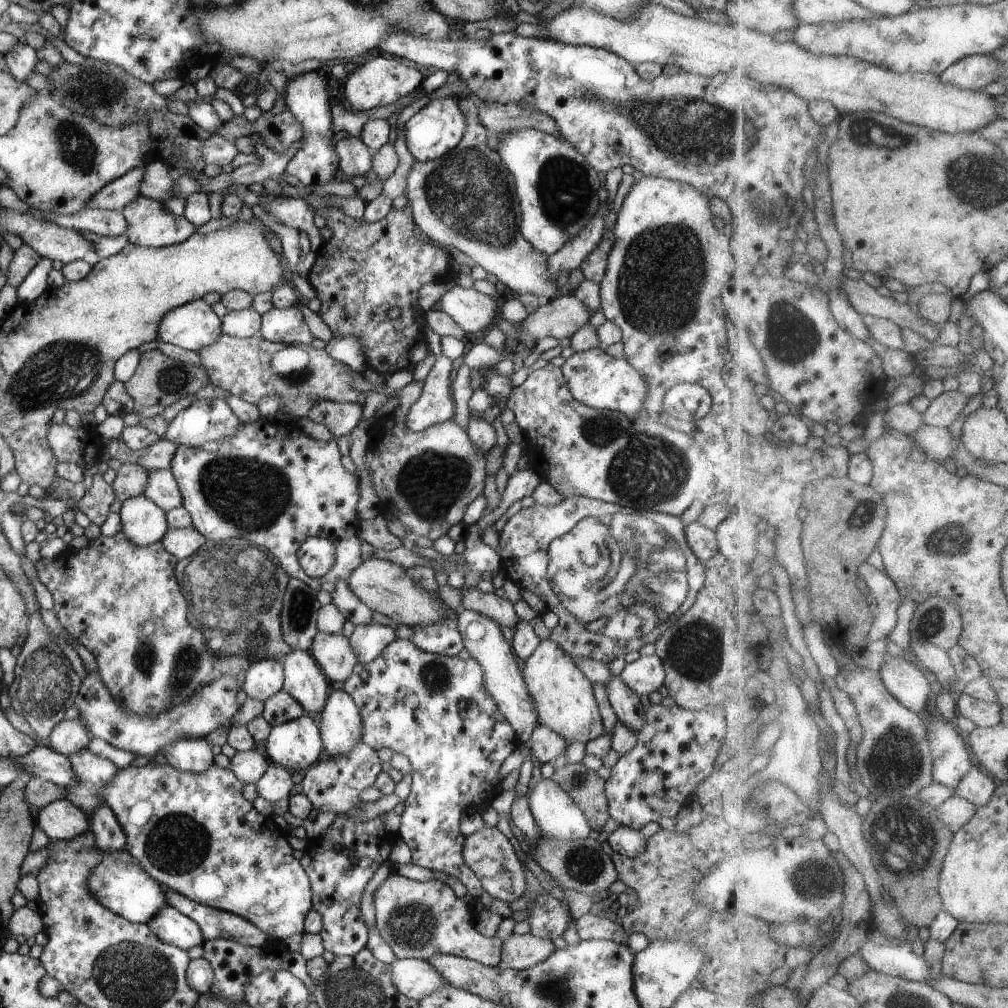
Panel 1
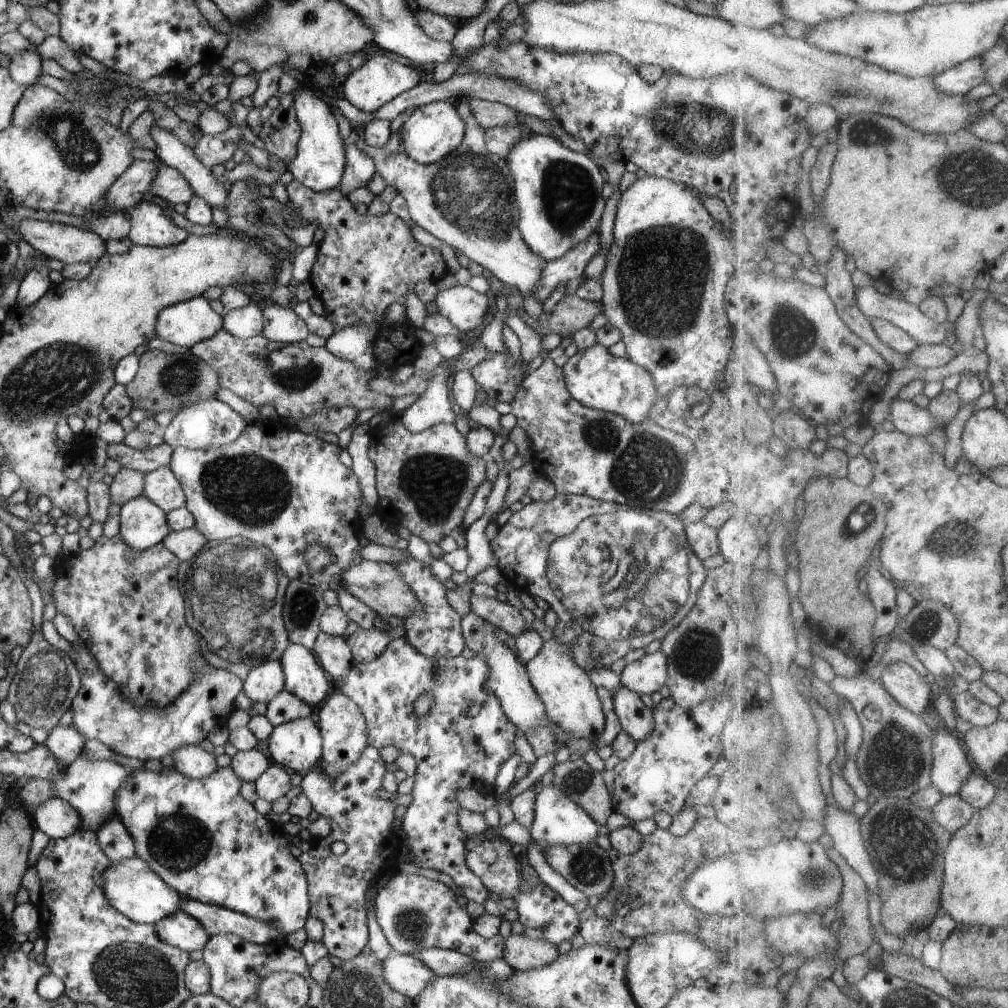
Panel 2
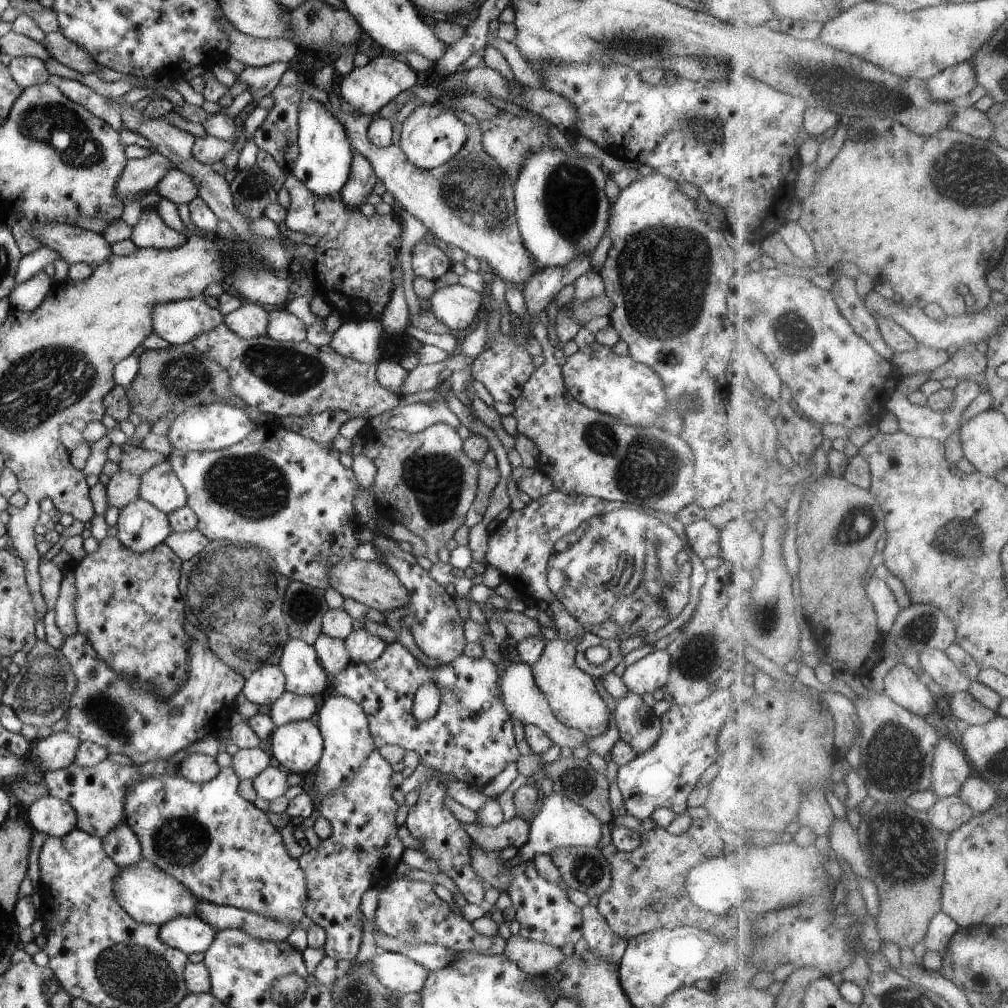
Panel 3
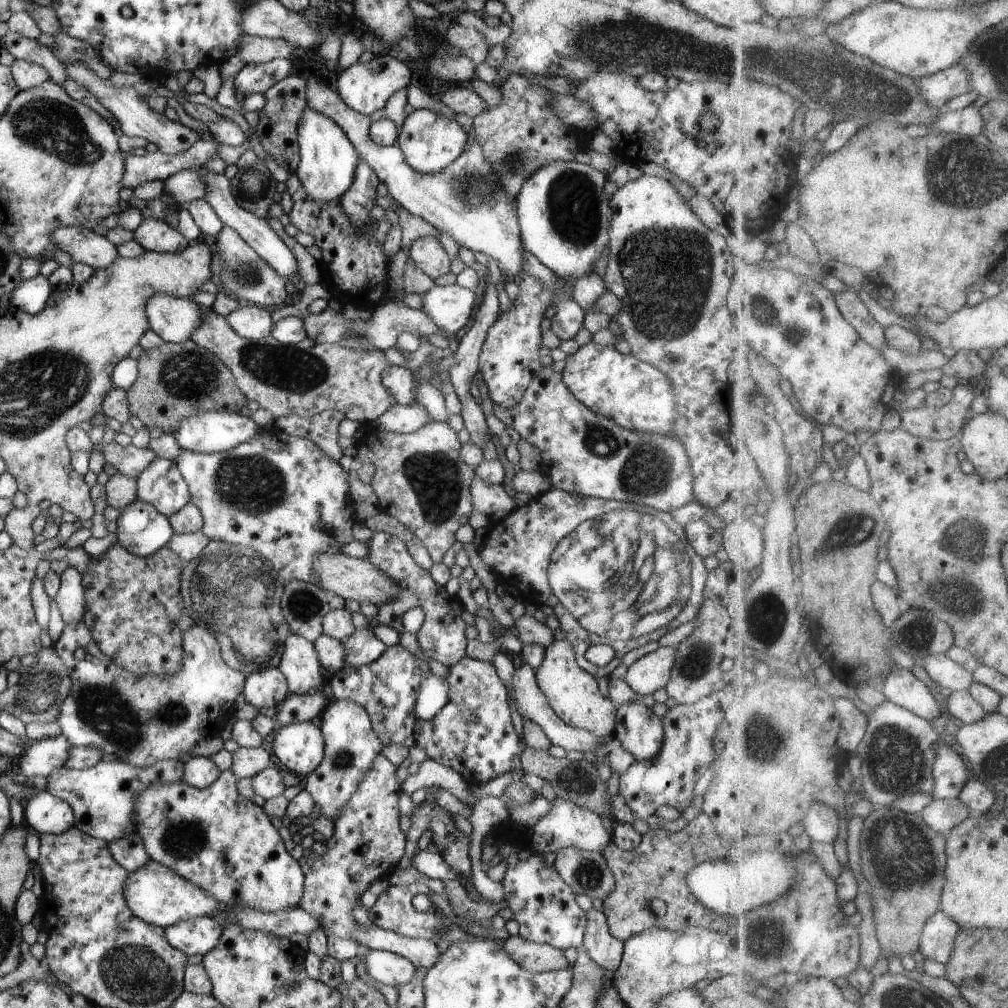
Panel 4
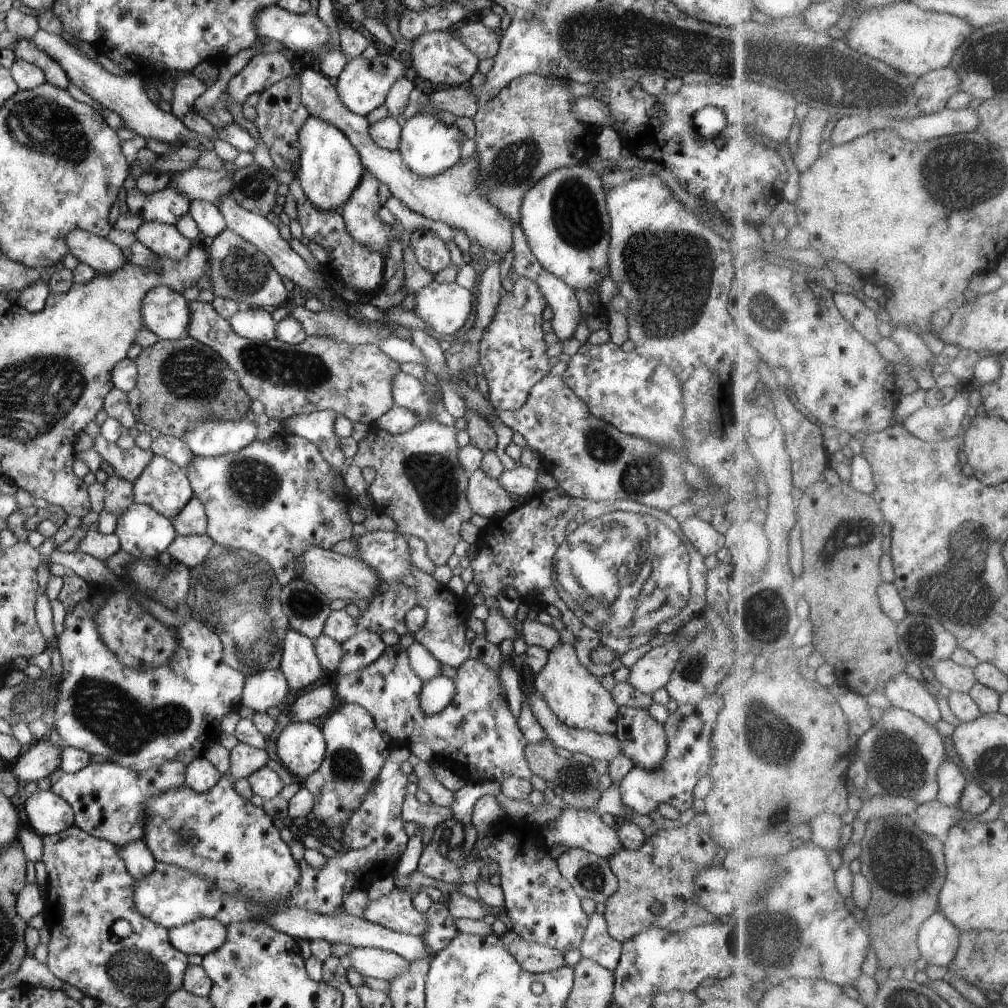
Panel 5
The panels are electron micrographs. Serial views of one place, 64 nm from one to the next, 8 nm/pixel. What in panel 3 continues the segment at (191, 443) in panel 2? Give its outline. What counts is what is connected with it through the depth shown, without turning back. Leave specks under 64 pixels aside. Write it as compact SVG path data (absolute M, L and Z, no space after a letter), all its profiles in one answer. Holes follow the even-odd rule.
M208 404L208 406L194 406L180 414L174 422L169 424L168 438L174 449L184 451L216 451L229 448L244 440L257 424L252 421L240 407L228 404Z

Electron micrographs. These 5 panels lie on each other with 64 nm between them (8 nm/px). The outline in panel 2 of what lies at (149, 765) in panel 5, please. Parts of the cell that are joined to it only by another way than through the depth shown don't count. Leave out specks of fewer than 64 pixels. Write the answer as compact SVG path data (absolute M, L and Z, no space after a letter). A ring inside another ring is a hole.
M80 640L80 644L70 644L70 646L76 653L74 664L76 670L80 673L81 679L81 691L73 699L70 709L74 713L71 725L86 740L95 739L98 742L102 742L104 746L108 746L110 750L114 750L118 755L137 758L144 762L153 759L161 761L164 756L171 755L180 746L201 743L216 726L226 726L227 721L236 710L235 699L243 690L243 680L238 678L233 672L216 668L204 660L204 666L202 666L200 674L196 676L196 680L192 680L192 684L180 696L176 696L170 703L164 702L162 706L144 706L144 708L140 708L140 706L134 706L128 700L124 700L117 683L104 676L98 667L98 662L82 640Z

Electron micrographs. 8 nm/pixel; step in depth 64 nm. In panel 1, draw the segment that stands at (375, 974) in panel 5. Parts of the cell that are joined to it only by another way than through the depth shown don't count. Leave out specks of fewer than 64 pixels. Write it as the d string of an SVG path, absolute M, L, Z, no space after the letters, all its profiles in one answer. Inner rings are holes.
M397 958L390 964L390 978L404 996L415 1001L431 995L445 983L432 964L418 959Z

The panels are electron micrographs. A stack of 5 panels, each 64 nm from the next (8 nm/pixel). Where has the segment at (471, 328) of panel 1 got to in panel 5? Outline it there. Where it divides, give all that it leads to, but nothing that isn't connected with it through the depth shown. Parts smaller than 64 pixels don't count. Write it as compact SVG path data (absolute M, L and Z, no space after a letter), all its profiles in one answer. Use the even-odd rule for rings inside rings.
M434 280L414 294L414 310L438 334L454 334L472 314L472 292L455 282L438 283Z

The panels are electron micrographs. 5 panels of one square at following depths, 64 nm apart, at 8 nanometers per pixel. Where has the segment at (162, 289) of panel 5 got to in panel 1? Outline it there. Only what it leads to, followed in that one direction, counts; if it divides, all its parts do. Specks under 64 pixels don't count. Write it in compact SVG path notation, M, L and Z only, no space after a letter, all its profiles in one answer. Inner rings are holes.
M200 299L168 311L158 325L157 340L198 351L215 343L222 334L220 318Z

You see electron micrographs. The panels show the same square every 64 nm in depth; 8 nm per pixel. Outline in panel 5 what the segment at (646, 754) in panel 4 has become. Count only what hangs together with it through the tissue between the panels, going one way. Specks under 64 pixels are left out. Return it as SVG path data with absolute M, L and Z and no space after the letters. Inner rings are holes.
M619 707L614 736L619 740L621 752L628 756L634 765L650 771L658 768L667 753L668 743L663 724L650 716L647 709Z

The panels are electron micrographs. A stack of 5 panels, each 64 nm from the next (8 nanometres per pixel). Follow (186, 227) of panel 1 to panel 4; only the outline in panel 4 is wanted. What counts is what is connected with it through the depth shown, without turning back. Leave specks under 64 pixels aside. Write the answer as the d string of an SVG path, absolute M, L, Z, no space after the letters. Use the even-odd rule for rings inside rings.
M143 217L136 230L133 230L133 240L145 251L156 251L159 253L179 253L189 243L178 229L172 228L164 219L156 217Z

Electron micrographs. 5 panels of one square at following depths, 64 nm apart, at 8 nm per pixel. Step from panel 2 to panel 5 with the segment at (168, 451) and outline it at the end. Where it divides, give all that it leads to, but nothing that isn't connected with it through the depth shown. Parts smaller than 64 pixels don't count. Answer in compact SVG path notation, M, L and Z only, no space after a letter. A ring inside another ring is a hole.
M100 434L93 440L94 448L108 464L112 465L115 474L134 482L140 473L148 466L155 455L150 449L141 449L138 445L123 449L117 443L111 443Z

